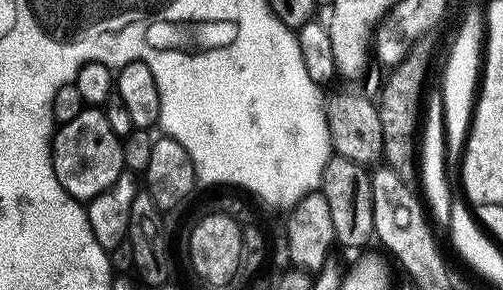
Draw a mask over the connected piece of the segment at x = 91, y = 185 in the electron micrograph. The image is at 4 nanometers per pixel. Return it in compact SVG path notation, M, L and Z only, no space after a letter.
M85 106L84 111L74 117L74 121L66 121L55 128L52 137L52 164L62 189L81 201L98 197L98 193L110 189L110 185L118 181L126 169L124 145L121 136L110 129L110 121L106 121L99 106Z

